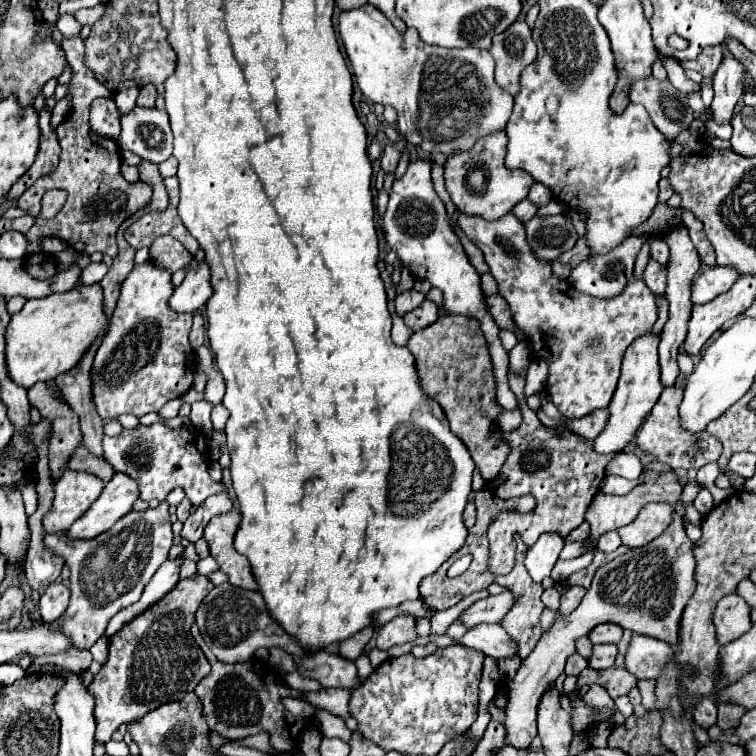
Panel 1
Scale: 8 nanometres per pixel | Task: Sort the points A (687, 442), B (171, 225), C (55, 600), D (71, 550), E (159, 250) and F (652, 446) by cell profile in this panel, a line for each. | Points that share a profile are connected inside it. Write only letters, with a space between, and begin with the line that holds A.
A F
B
C
D
E

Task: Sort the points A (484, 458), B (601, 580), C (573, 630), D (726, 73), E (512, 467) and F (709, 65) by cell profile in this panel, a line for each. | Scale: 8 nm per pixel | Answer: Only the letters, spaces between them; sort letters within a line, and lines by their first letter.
A
B C
D
E
F

